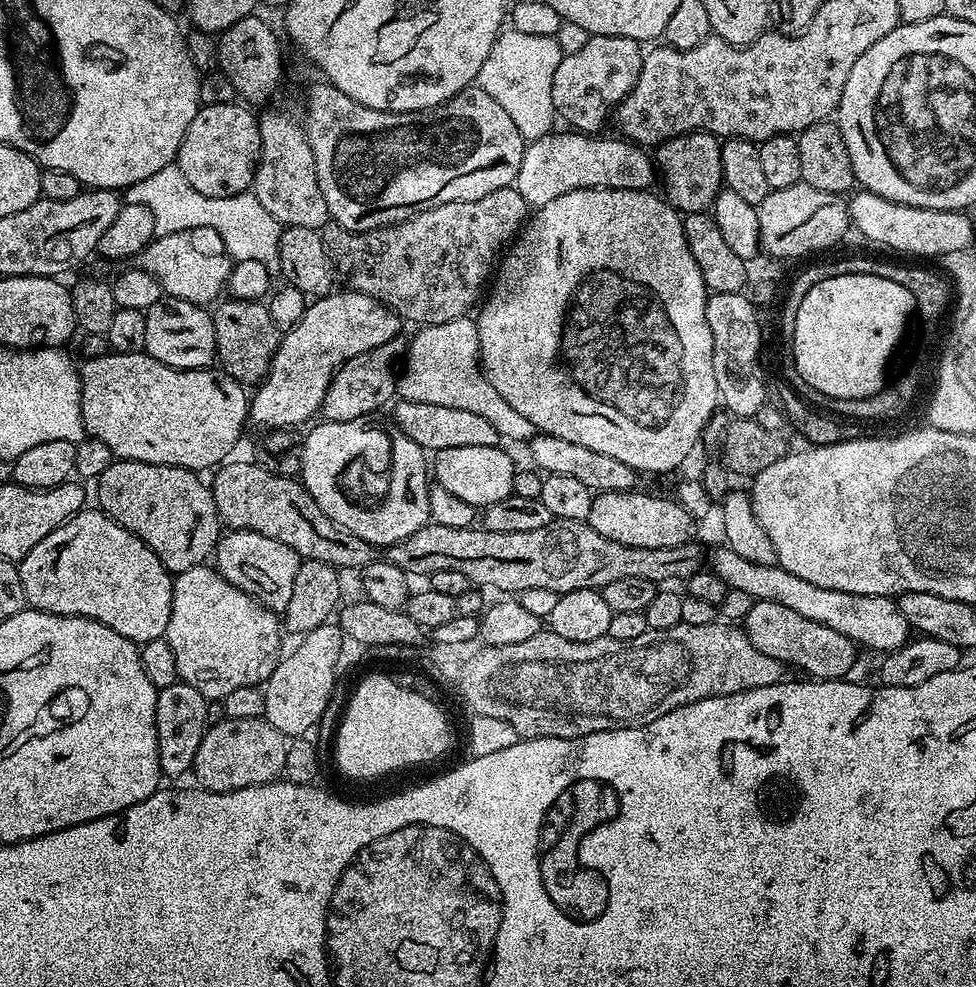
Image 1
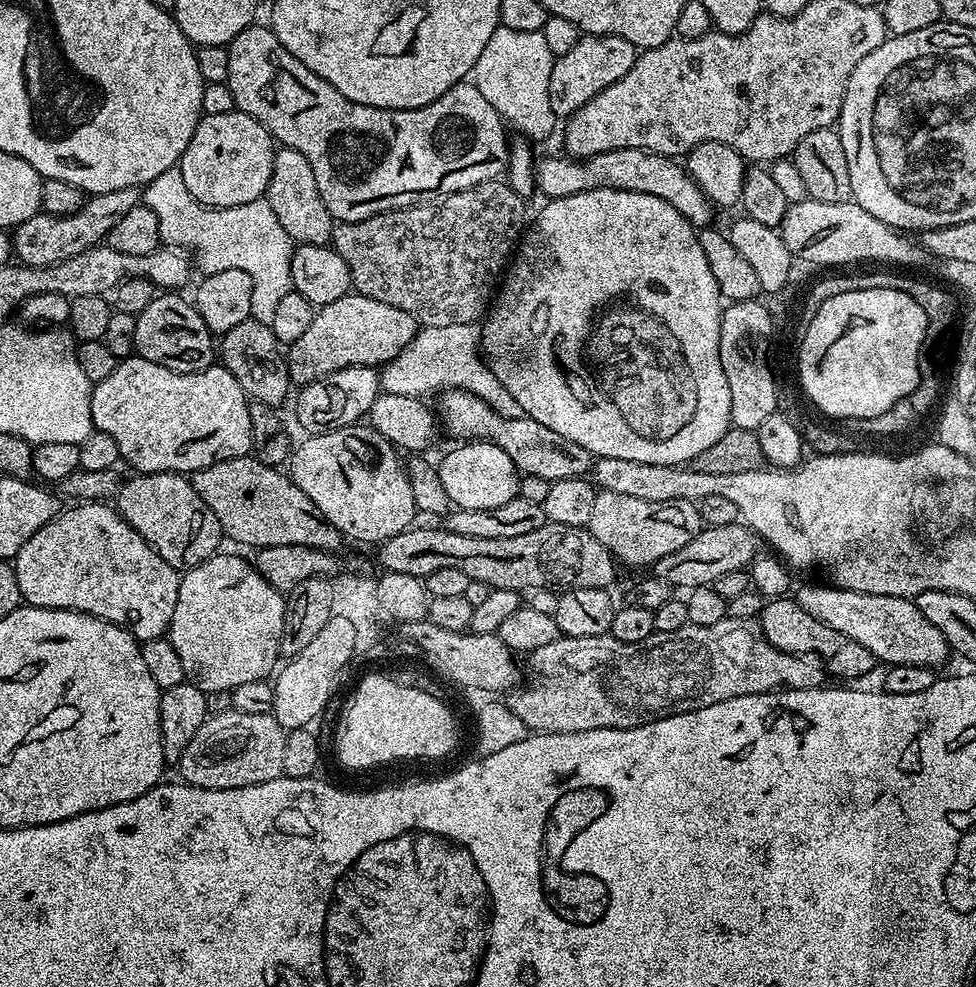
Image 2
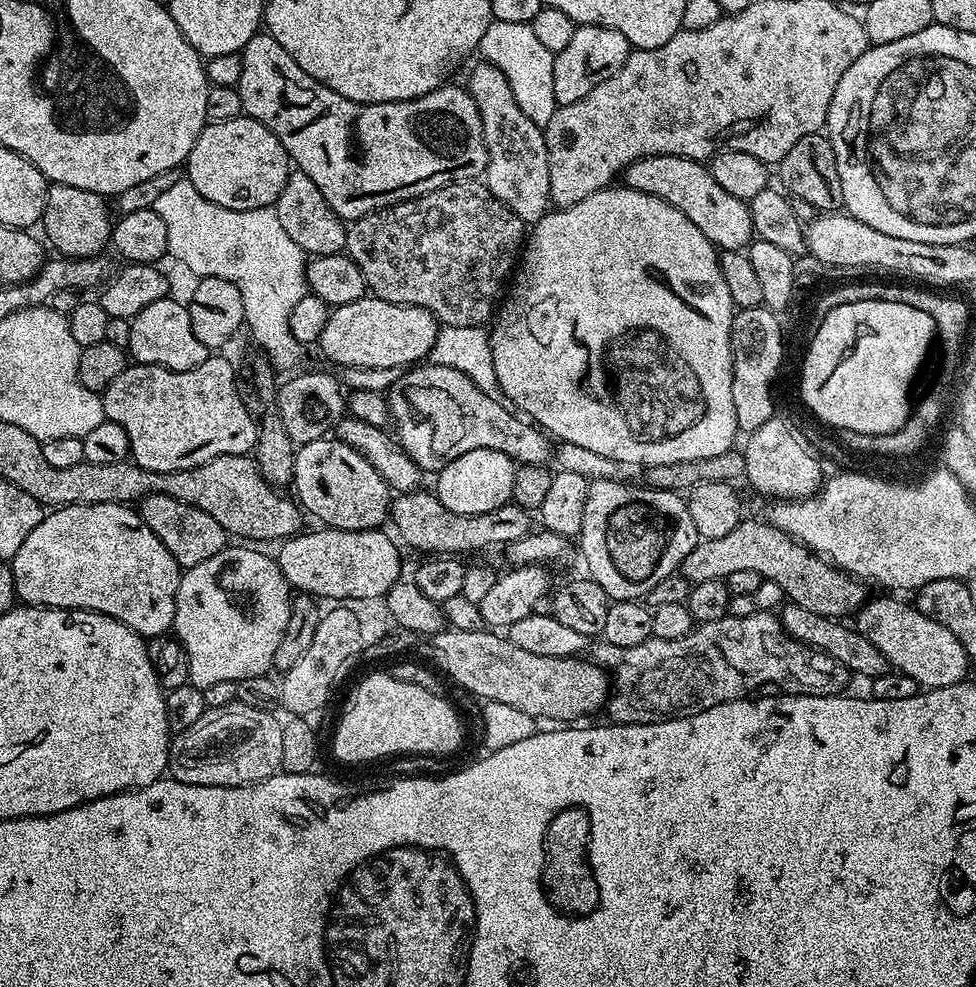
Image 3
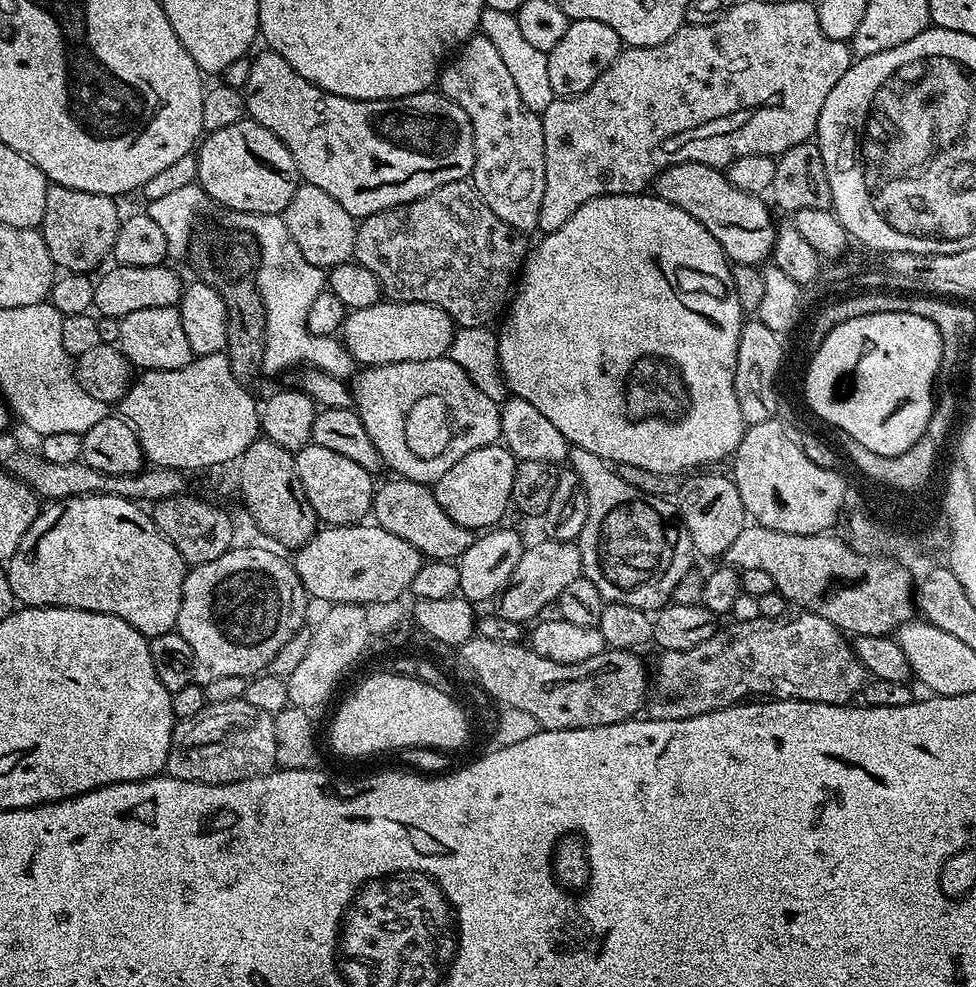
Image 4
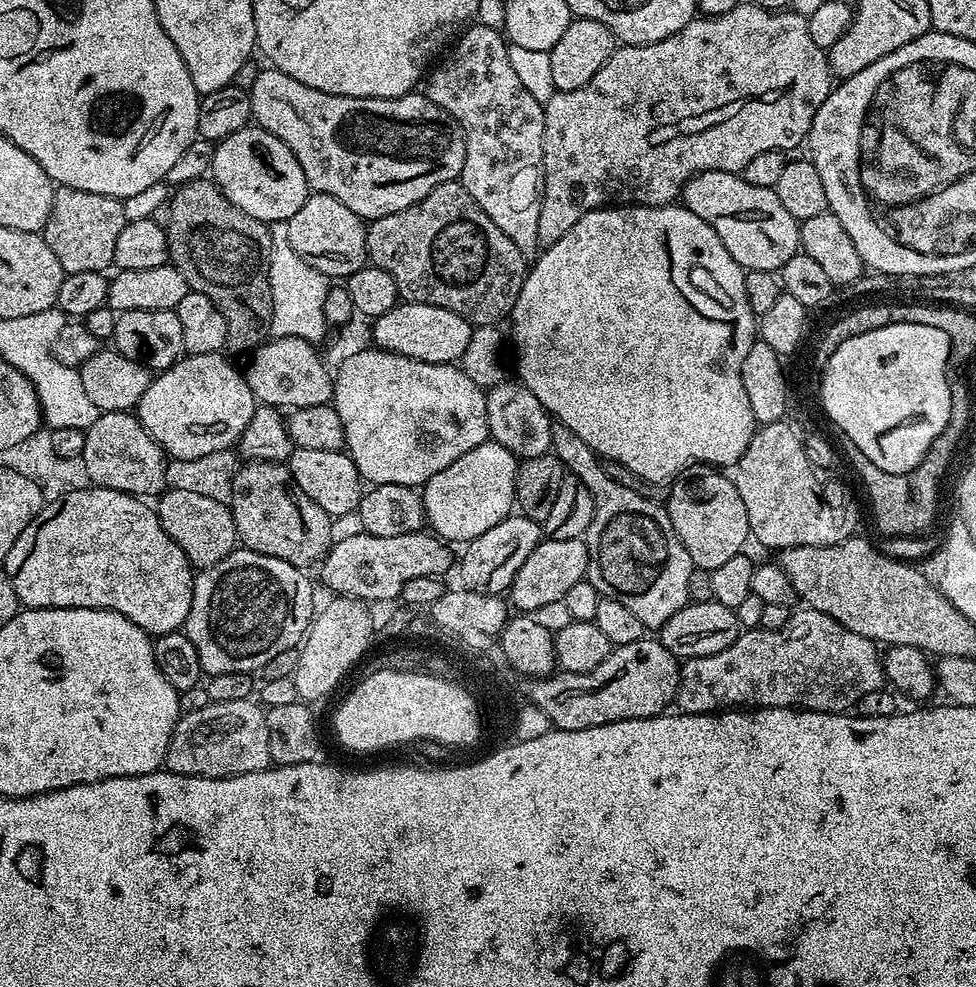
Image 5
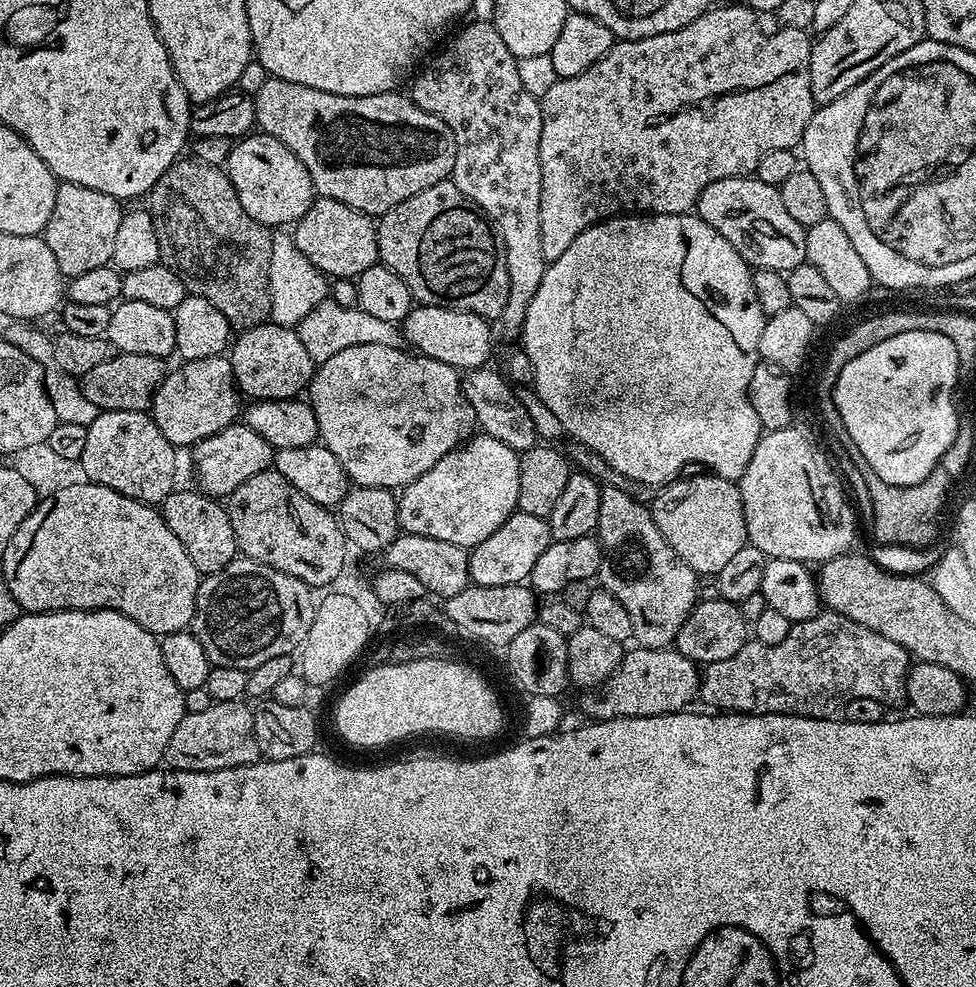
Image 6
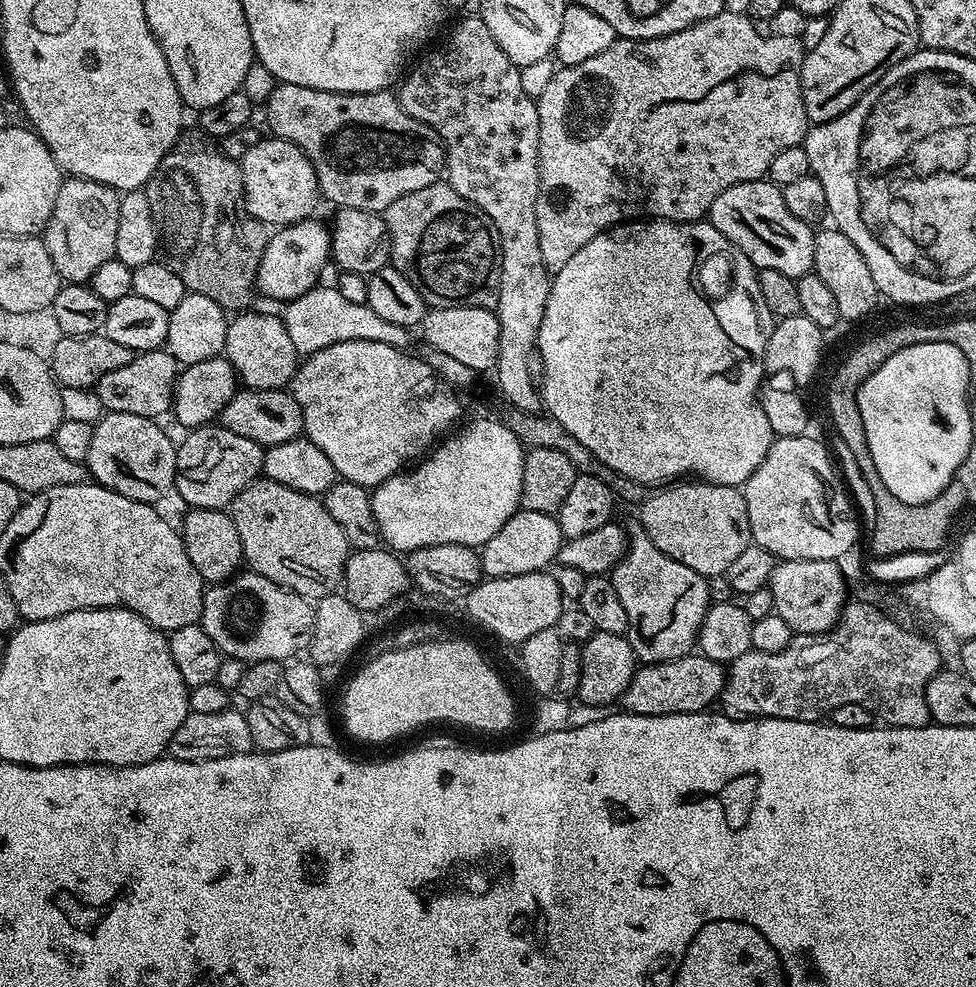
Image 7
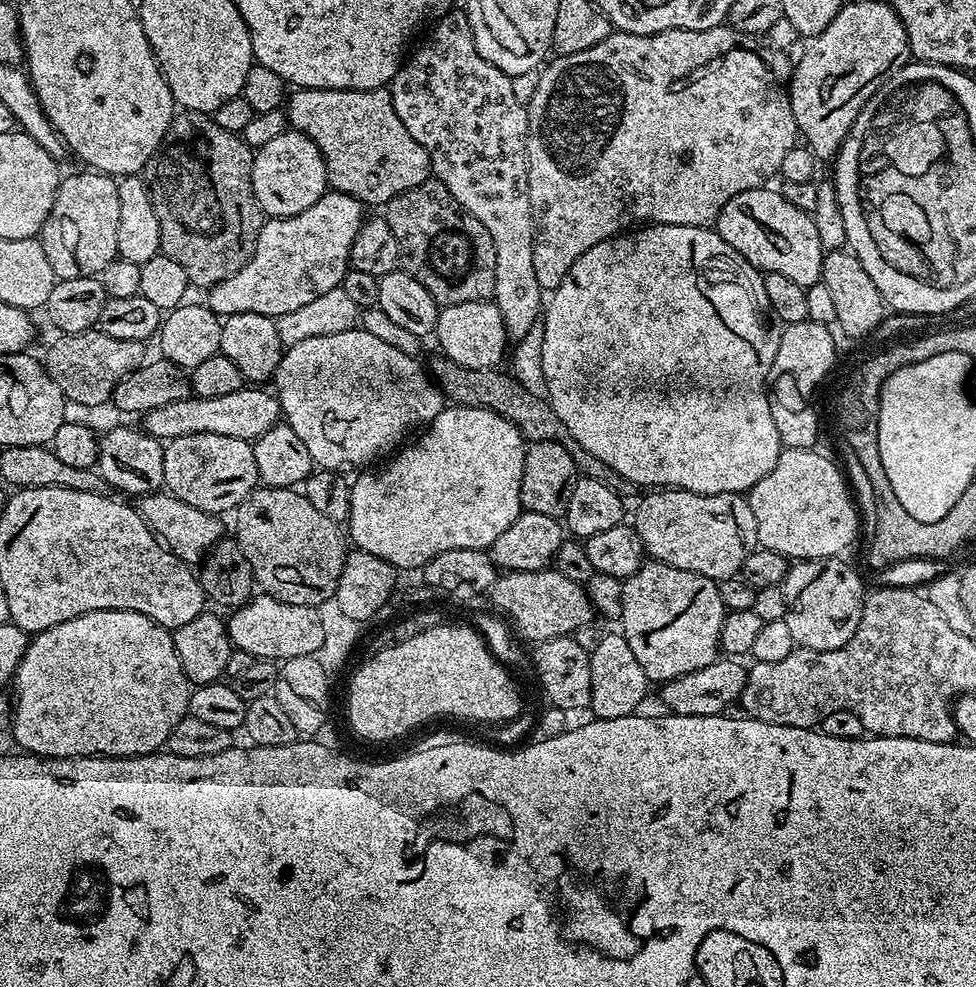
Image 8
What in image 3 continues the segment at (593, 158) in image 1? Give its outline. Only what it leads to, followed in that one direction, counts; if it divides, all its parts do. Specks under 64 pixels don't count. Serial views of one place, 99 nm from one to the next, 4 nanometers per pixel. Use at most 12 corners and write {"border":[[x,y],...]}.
{"border":[[644,156],[624,169],[635,192],[682,210],[717,249],[754,239],[749,205],[701,161]]}

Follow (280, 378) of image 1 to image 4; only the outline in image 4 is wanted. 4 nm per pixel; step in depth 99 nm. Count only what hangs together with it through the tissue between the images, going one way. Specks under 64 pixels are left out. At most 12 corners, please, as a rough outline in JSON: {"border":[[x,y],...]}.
{"border":[[433,304],[345,315],[360,366],[448,356],[454,325]]}

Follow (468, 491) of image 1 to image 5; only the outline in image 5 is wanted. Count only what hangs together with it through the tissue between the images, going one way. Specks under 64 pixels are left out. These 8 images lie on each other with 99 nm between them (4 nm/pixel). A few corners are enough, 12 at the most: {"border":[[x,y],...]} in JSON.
{"border":[[485,442],[422,485],[445,542],[514,512],[518,457]]}

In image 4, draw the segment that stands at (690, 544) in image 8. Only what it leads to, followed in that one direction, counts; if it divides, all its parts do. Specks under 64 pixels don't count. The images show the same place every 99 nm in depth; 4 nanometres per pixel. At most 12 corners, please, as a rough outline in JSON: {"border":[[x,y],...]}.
{"border":[[727,475],[685,479],[678,511],[697,557],[723,557],[746,527]]}

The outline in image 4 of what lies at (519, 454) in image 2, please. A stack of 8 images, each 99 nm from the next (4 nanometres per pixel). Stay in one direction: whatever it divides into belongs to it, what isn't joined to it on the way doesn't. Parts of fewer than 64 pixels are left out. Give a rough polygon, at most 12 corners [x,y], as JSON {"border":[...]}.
{"border":[[448,356],[373,364],[356,413],[397,477],[500,440],[500,404]]}

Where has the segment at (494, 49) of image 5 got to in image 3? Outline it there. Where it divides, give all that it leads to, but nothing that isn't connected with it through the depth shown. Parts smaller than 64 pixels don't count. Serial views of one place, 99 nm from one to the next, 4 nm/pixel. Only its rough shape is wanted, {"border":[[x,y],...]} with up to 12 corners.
{"border":[[473,66],[492,195],[535,226],[550,210],[544,129],[502,70]]}

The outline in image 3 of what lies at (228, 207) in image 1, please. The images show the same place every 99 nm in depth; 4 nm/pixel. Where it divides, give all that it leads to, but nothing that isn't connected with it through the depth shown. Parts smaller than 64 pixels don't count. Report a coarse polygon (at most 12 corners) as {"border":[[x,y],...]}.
{"border":[[181,178],[154,202],[168,256],[235,280],[273,369],[302,346],[306,253],[275,207],[226,210]]}

